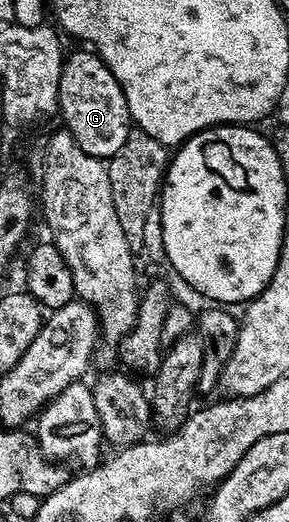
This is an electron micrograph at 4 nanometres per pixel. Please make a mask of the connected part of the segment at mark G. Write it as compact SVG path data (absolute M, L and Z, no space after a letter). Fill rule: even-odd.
M80 48L82 50L70 53L63 61L64 66L61 72L59 84L59 115L63 116L63 125L78 144L90 156L96 156L103 160L108 160L112 155L120 150L127 142L127 136L132 129L130 113L128 112L127 101L124 99L122 85L112 76L112 72L99 55L92 50Z

